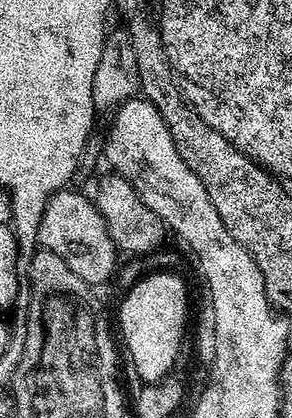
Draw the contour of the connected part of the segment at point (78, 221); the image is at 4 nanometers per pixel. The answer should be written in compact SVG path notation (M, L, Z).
M70 191L53 192L46 201L36 240L45 251L64 258L68 270L72 270L76 278L91 286L99 286L98 284L104 283L113 274L120 252L114 247L108 226L104 218L98 215L98 208L93 199L82 192Z

